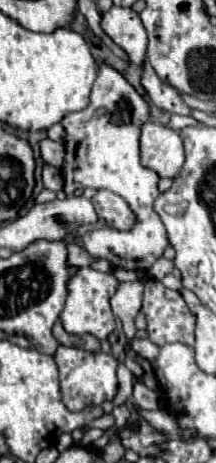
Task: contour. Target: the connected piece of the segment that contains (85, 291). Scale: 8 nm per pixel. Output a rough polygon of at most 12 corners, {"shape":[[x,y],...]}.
{"shape":[[67,244],[59,320],[69,334],[105,340],[115,330],[111,296],[119,280],[91,268],[93,256]]}

